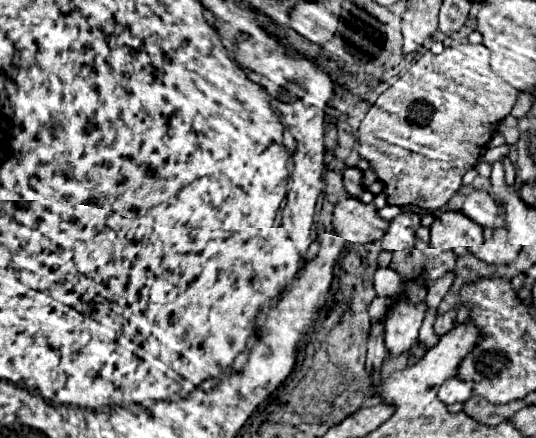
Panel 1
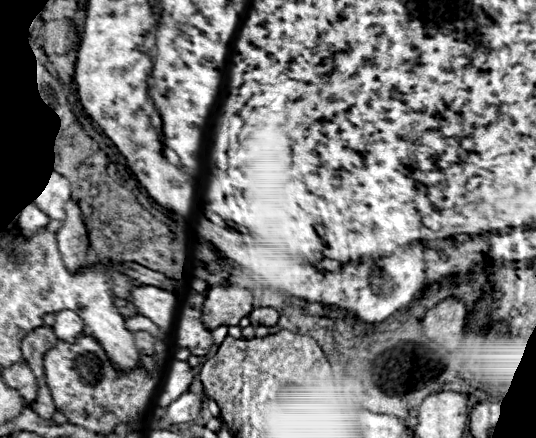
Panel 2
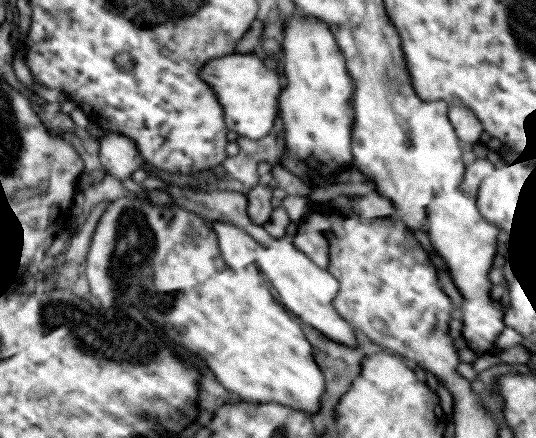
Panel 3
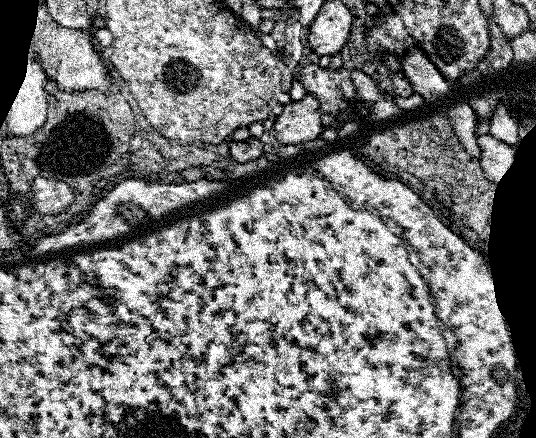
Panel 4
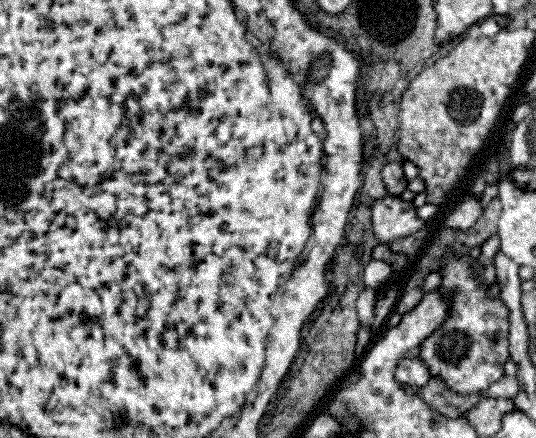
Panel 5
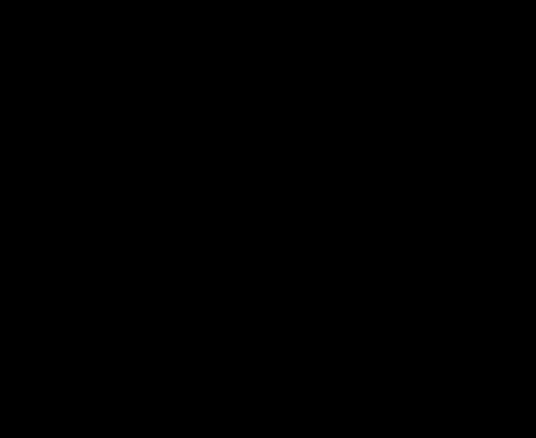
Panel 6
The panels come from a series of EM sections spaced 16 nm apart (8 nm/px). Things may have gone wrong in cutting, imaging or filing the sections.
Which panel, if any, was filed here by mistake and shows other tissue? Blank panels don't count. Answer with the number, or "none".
3

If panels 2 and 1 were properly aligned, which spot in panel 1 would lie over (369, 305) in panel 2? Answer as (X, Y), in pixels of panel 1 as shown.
(318, 93)

